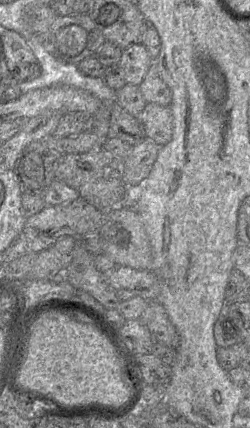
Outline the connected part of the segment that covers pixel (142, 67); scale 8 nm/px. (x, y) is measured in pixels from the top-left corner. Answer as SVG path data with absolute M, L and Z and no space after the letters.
M140 43L122 48L118 66L121 68L127 84L139 86L152 63L153 59L148 50Z

